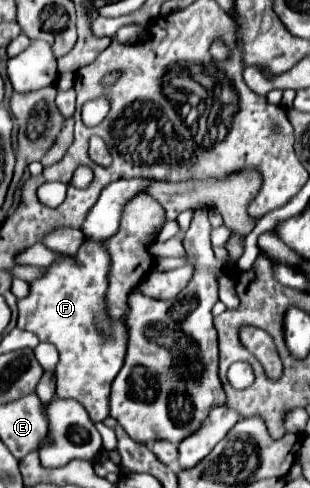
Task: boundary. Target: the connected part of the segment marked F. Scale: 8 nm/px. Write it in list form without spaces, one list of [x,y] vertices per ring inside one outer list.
[[[88,240],[88,244],[82,246],[80,252],[76,254],[76,262],[74,262],[72,256],[62,256],[56,264],[52,264],[52,266],[48,268],[48,274],[46,274],[44,278],[32,282],[30,296],[24,298],[24,300],[18,300],[18,310],[20,310],[20,314],[18,314],[18,326],[20,326],[22,330],[34,332],[34,334],[40,338],[40,342],[52,342],[52,344],[58,348],[58,352],[60,352],[60,368],[56,368],[56,396],[58,396],[58,398],[74,398],[74,400],[78,400],[78,402],[88,410],[92,422],[100,422],[100,420],[104,420],[104,418],[108,416],[110,384],[112,384],[112,380],[116,378],[116,374],[120,372],[120,368],[122,368],[122,364],[124,364],[126,346],[128,346],[128,326],[124,324],[124,320],[112,320],[112,318],[108,316],[108,310],[106,310],[106,288],[108,288],[108,280],[106,280],[106,278],[108,278],[109,267],[110,256],[108,248],[104,248],[102,240]]]

